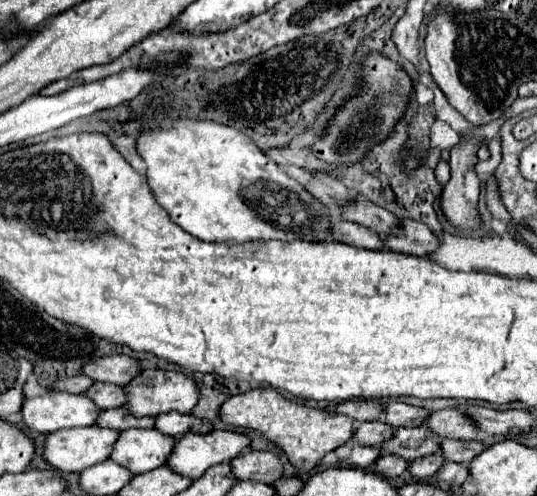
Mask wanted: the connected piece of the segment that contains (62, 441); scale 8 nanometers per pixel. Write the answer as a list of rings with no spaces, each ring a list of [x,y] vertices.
[[[96,425],[60,429],[46,435],[42,459],[60,473],[80,473],[84,471],[84,467],[108,459],[116,435],[118,431],[108,431]]]

